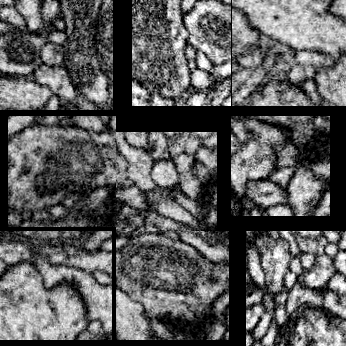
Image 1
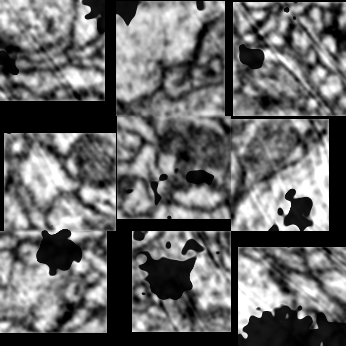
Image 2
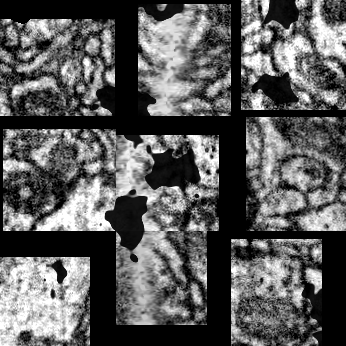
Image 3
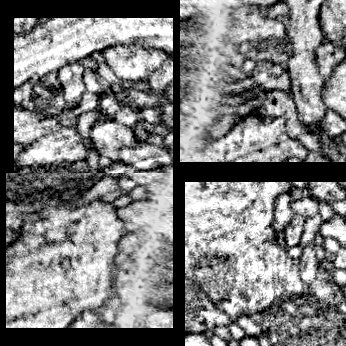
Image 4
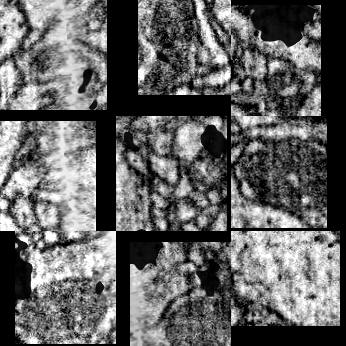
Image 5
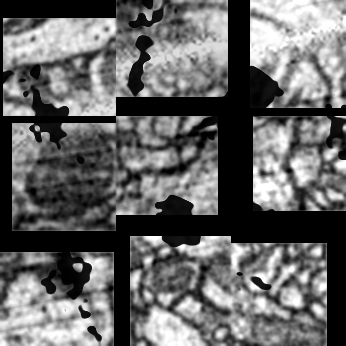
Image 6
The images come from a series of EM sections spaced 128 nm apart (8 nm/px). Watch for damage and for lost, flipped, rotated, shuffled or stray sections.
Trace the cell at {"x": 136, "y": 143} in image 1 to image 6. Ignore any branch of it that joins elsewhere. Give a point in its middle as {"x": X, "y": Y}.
{"x": 163, "y": 91}

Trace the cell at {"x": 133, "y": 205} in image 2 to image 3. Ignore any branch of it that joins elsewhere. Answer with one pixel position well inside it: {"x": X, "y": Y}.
{"x": 289, "y": 130}

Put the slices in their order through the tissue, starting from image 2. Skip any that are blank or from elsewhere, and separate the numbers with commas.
2, 3, 5, 4, 6, 1

